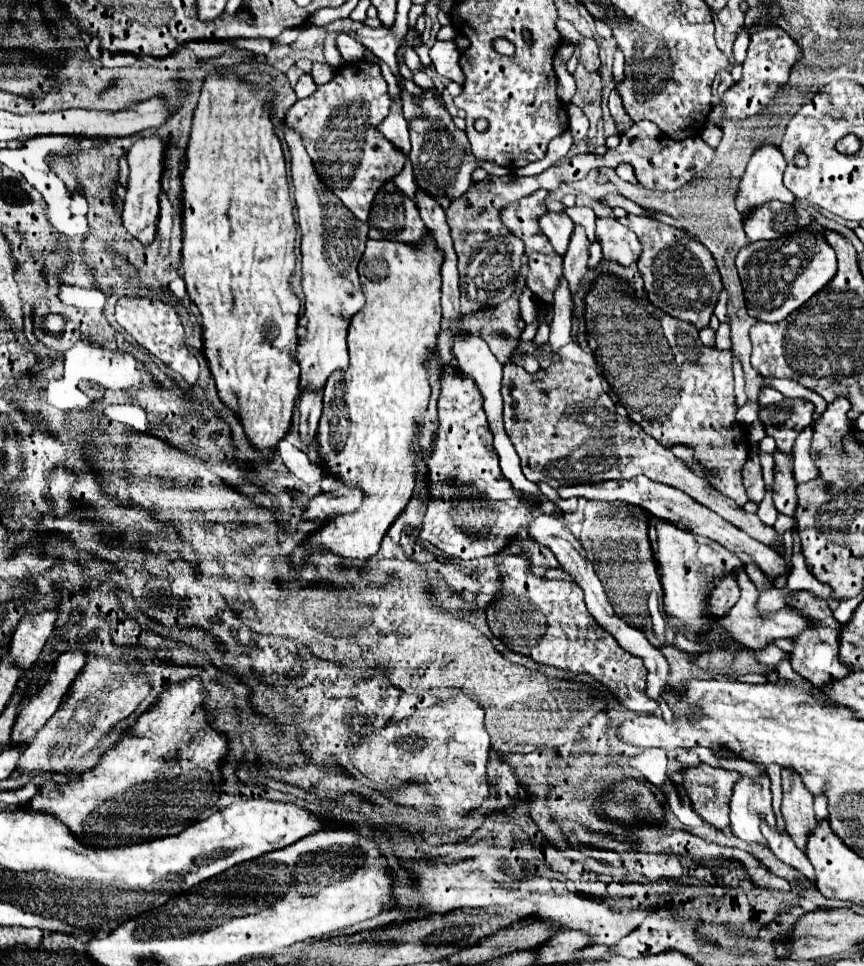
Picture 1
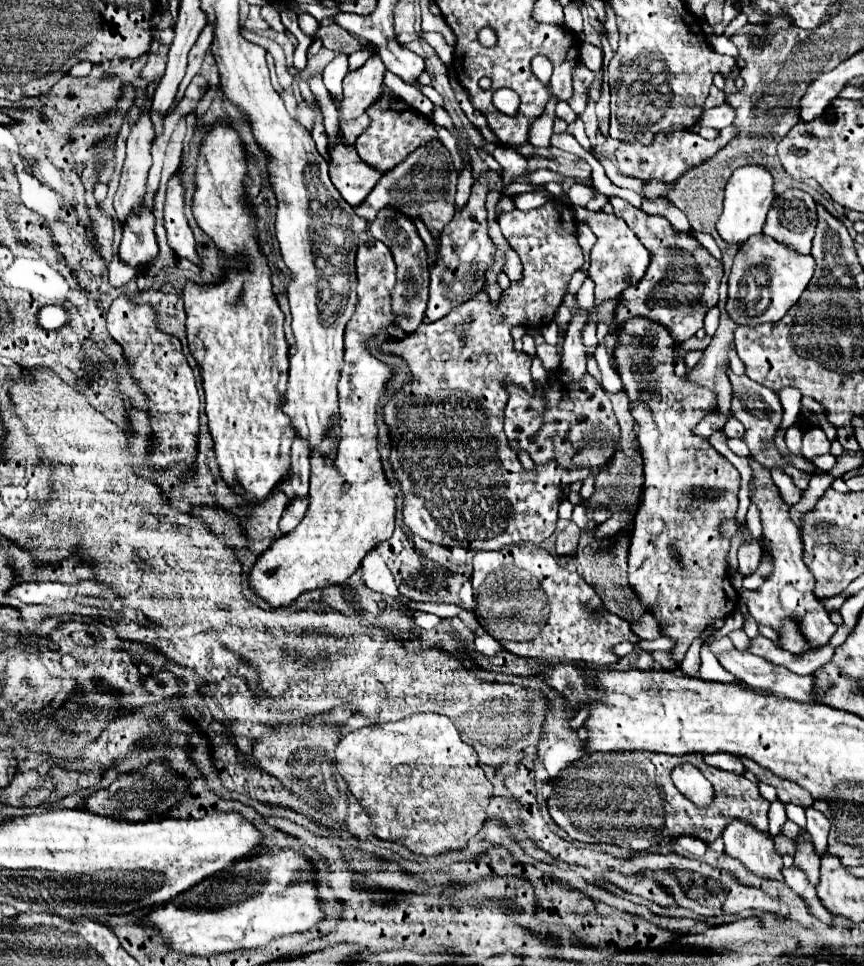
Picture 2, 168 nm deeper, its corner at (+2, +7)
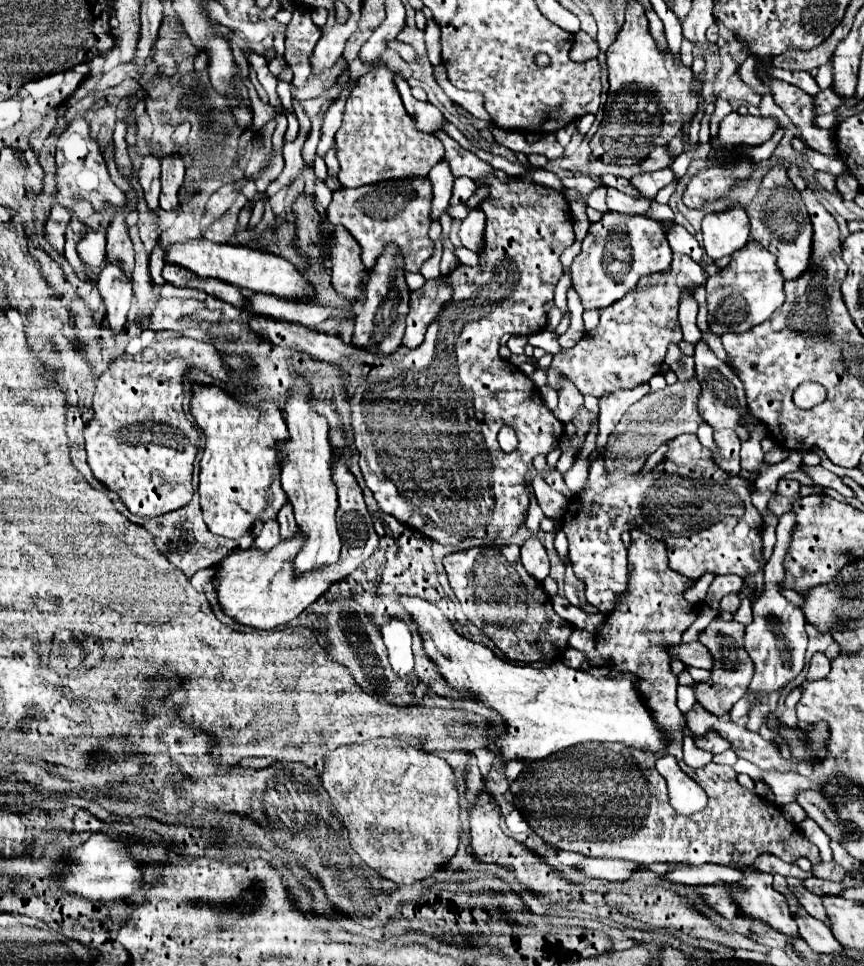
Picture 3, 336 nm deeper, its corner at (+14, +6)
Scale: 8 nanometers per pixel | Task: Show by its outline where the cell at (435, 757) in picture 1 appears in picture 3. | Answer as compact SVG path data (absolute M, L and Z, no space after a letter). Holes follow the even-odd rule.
M375 739L369 745L337 747L325 761L323 787L331 797L333 807L341 813L343 825L349 831L351 847L361 861L375 869L383 879L399 885L411 885L431 877L437 869L449 863L459 845L459 793L455 791L453 769L437 755L419 749L419 741Z

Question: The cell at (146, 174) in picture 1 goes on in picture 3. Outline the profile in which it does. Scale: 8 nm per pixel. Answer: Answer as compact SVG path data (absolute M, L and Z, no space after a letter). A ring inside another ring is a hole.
M107 263L99 273L97 289L105 303L105 323L113 333L119 333L127 323L127 311L131 305L131 281L123 275L119 265Z

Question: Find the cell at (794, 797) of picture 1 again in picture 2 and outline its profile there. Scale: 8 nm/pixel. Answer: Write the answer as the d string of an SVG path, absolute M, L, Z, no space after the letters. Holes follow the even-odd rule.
M801 828L797 838L795 838L795 864L805 870L805 874L809 876L809 880L813 880L813 884L819 882L819 856L815 852L815 844L813 840L805 838L807 830Z

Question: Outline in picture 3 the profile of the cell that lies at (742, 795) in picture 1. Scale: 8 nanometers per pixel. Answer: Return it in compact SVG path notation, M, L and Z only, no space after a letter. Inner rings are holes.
M749 867L743 869L745 879L739 881L739 887L743 891L737 891L735 897L745 911L747 917L757 919L767 923L771 929L777 933L789 935L789 937L799 937L797 933L797 923L793 921L787 901L781 893L773 889L773 877L767 873L757 873L751 871Z

